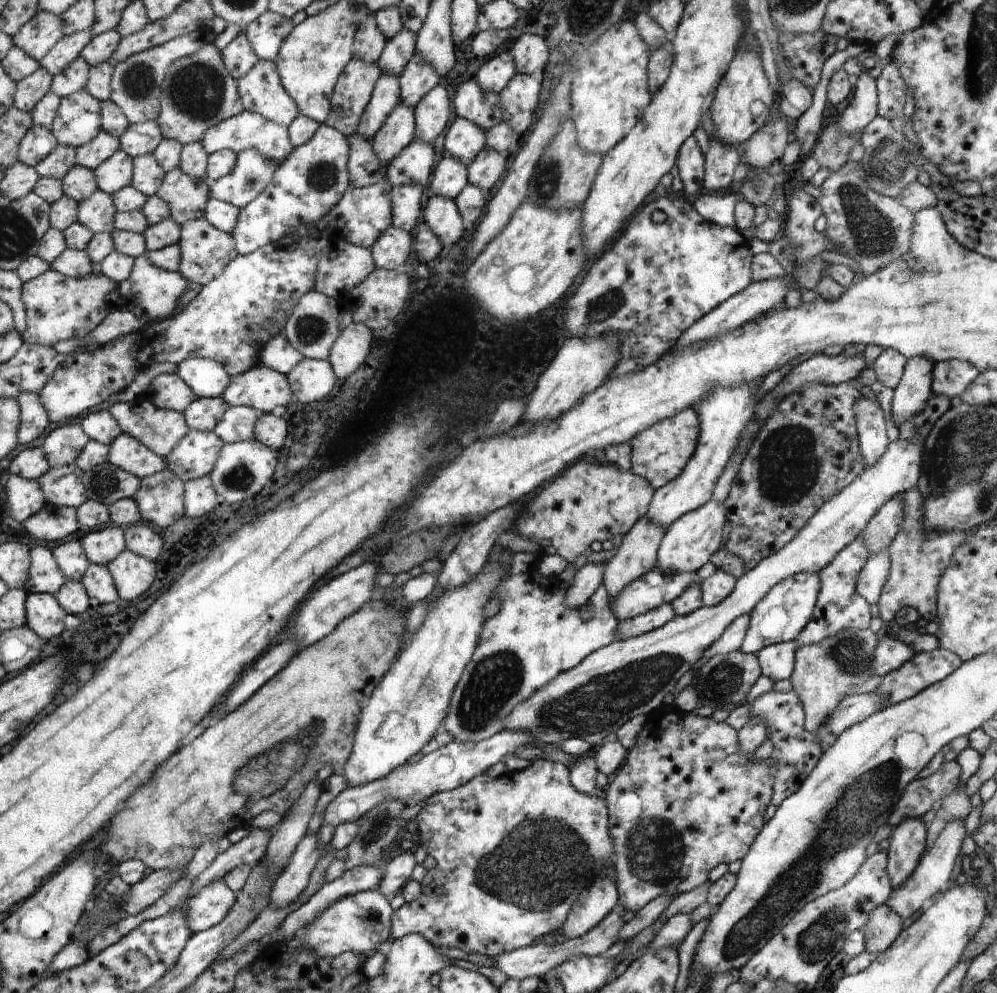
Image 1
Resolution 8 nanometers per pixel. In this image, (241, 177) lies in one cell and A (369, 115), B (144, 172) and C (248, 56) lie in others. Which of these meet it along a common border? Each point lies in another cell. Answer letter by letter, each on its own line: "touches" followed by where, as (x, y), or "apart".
A: apart
B: apart
C: apart

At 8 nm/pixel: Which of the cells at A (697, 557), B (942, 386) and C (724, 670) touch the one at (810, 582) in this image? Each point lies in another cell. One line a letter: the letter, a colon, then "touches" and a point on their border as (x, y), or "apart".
A: apart
B: apart
C: touches (746, 652)

